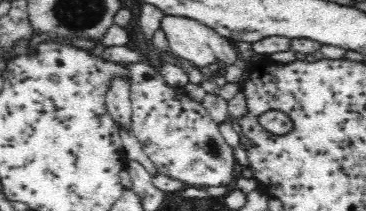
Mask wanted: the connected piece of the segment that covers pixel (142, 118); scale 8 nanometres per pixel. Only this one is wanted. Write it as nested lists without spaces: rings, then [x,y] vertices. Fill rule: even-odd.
[[[147,63],[125,65],[130,68],[133,83],[131,85],[132,129],[131,132],[142,144],[146,155],[158,167],[161,175],[177,179],[193,189],[203,187],[228,187],[237,177],[239,165],[230,145],[218,130],[218,123],[212,119],[208,110],[192,100],[181,88],[169,84],[157,69]]]

